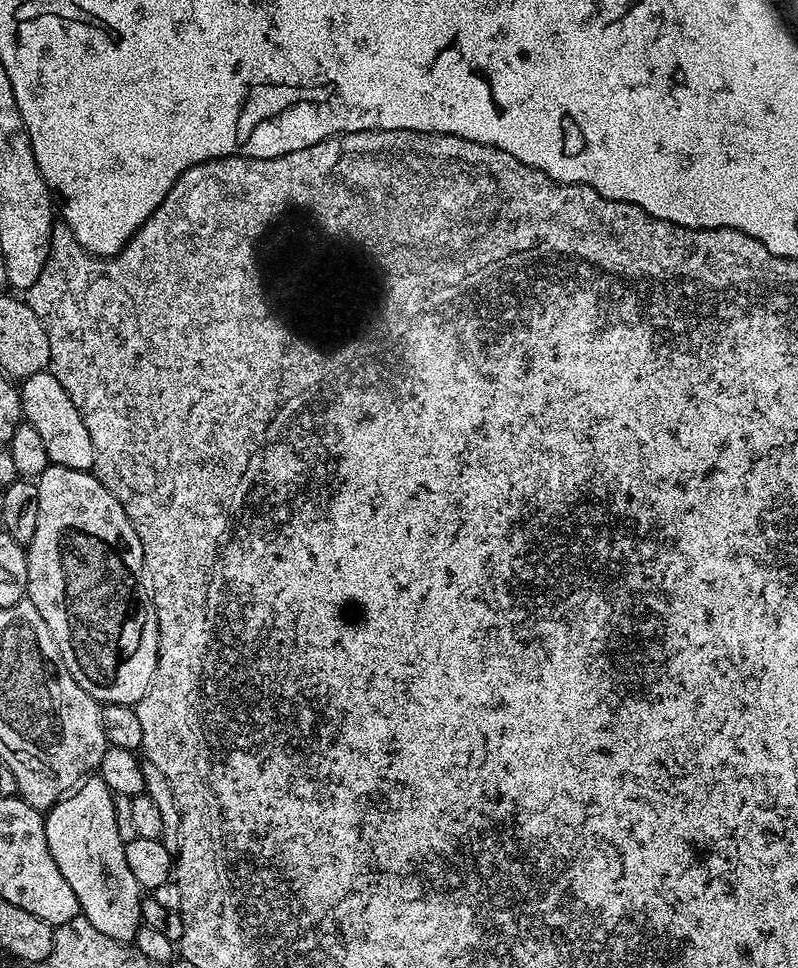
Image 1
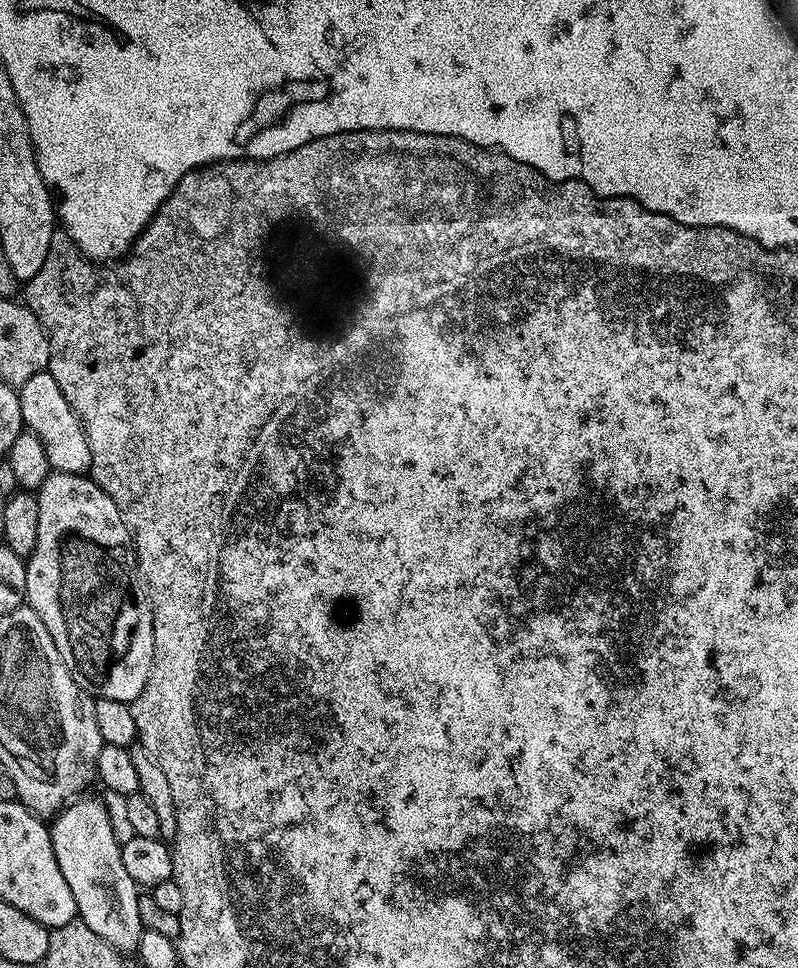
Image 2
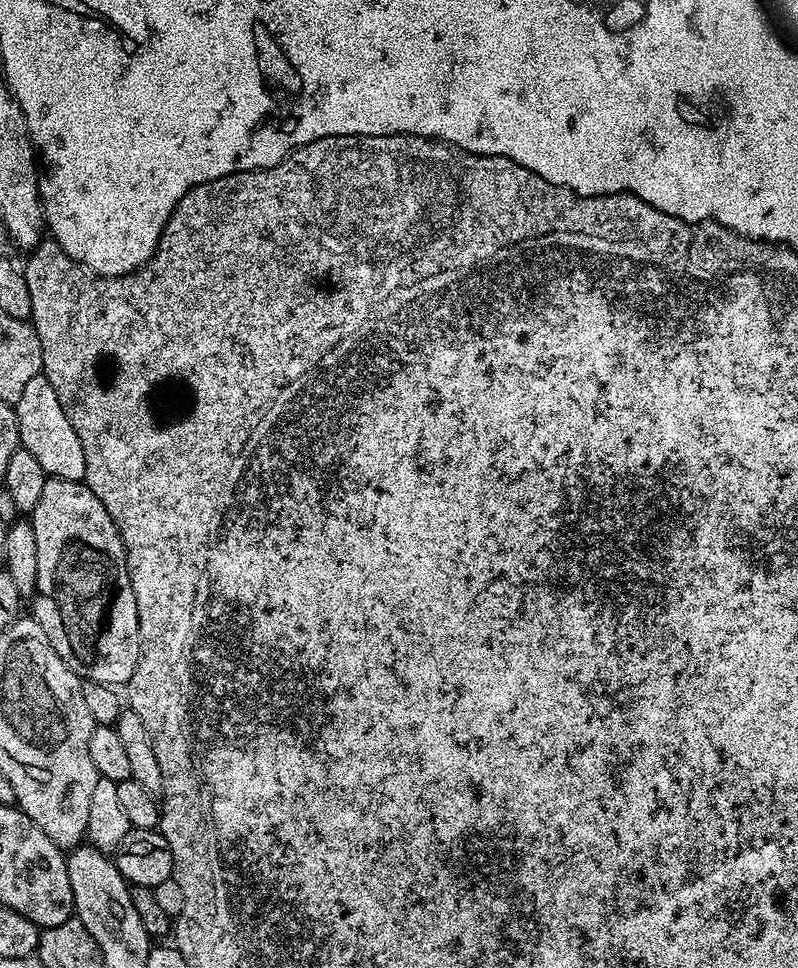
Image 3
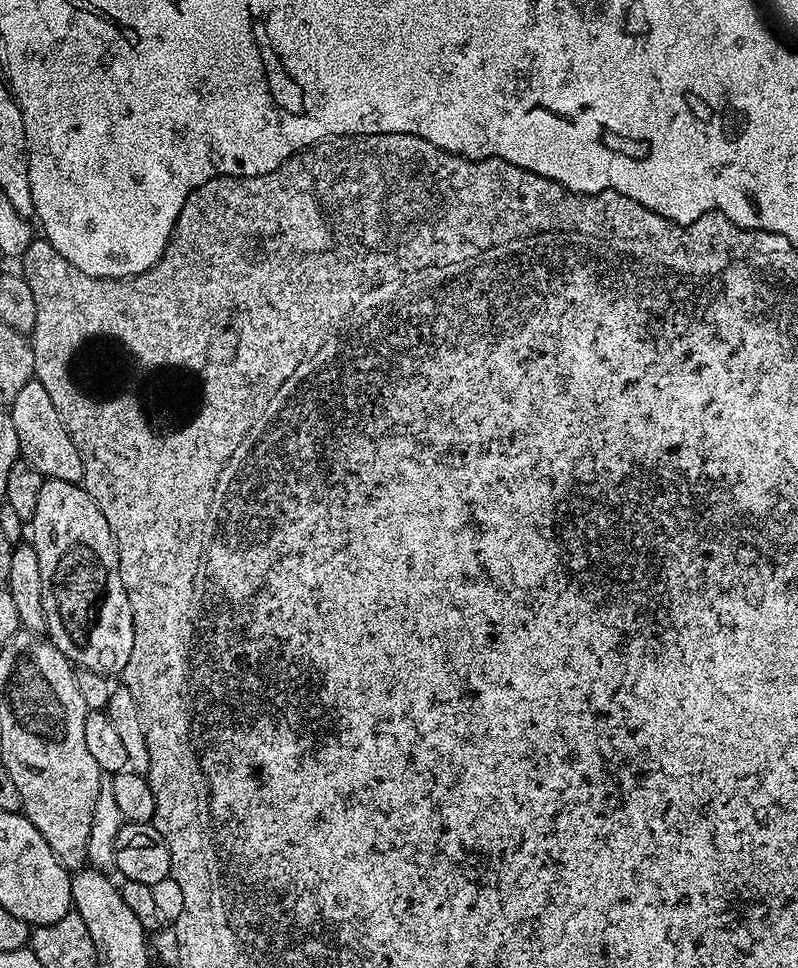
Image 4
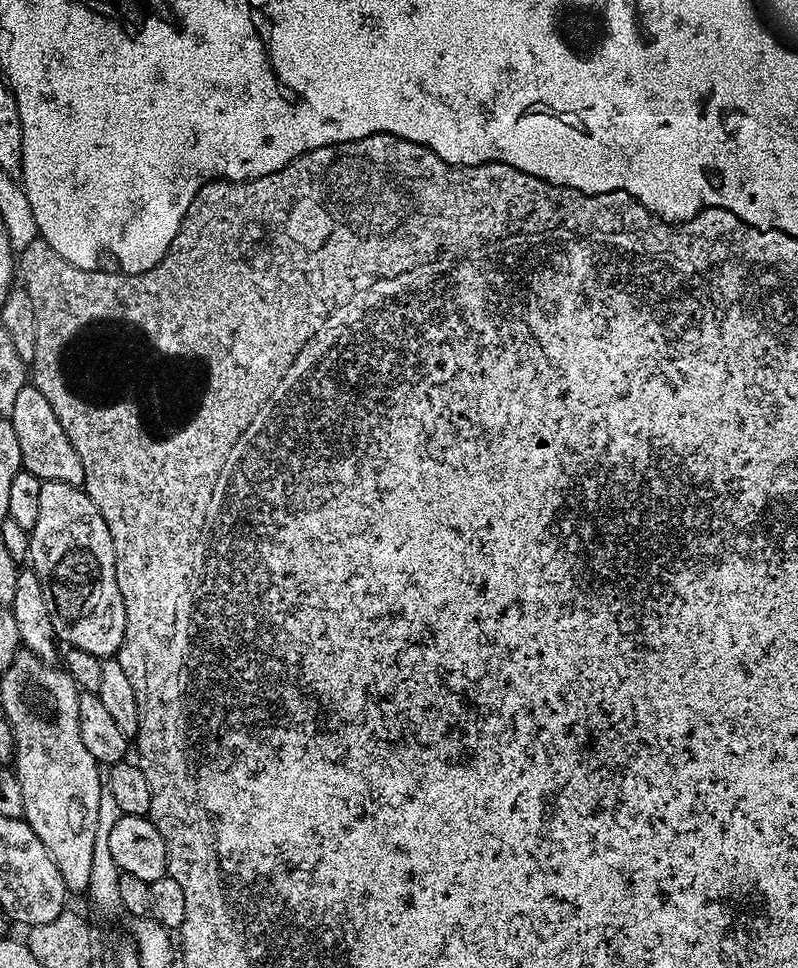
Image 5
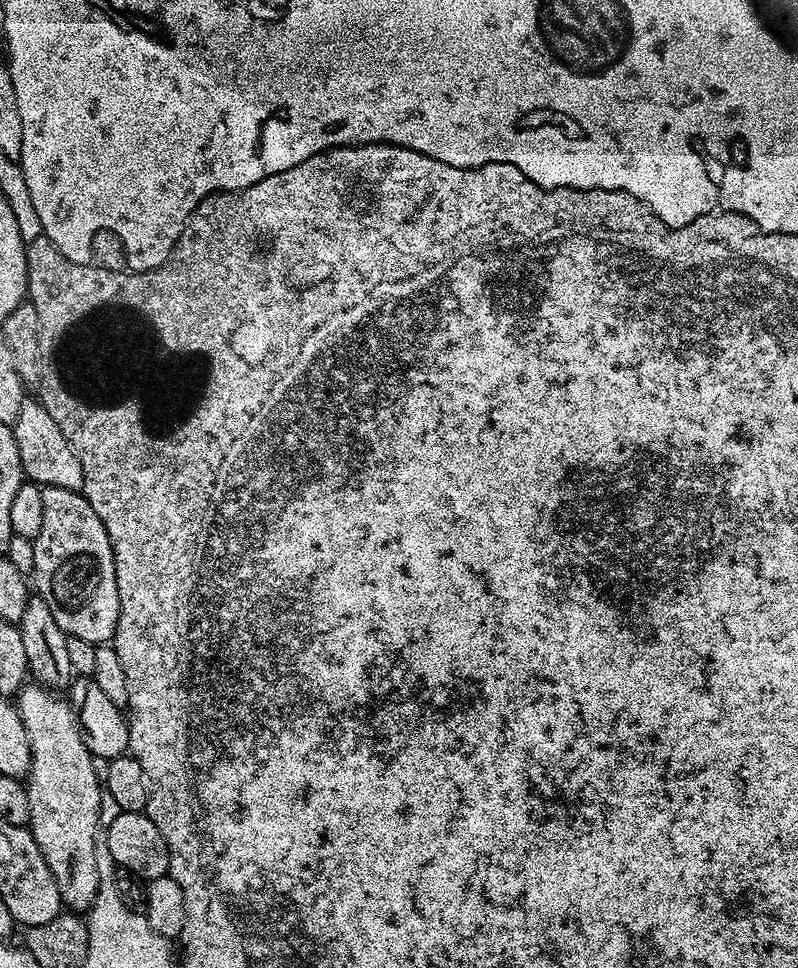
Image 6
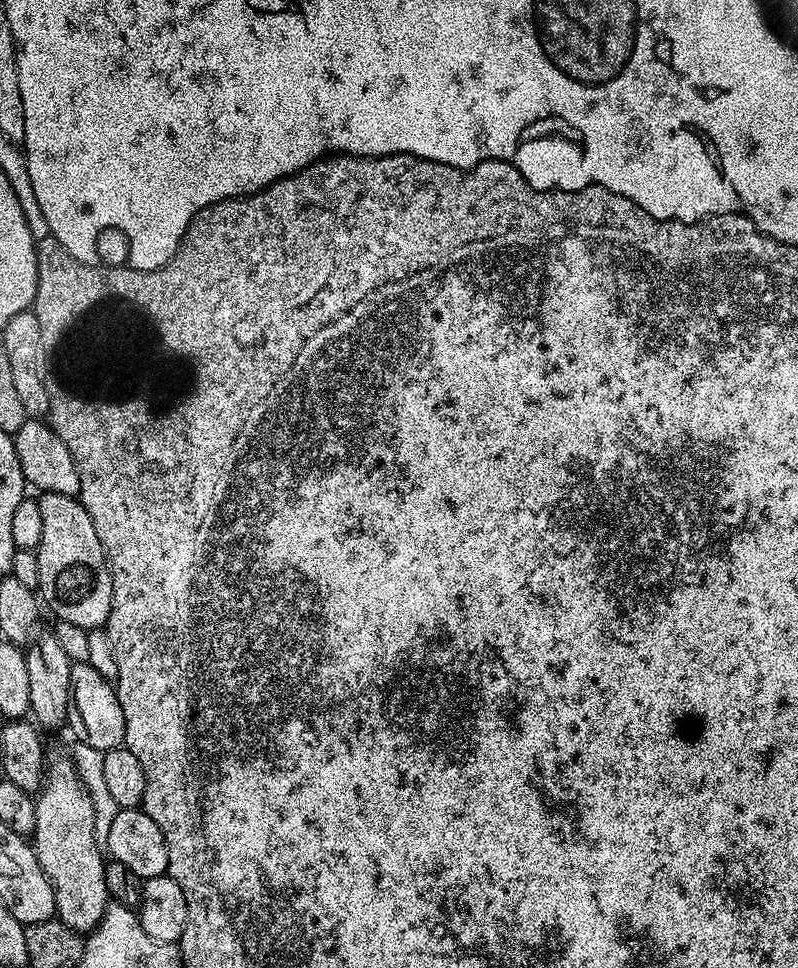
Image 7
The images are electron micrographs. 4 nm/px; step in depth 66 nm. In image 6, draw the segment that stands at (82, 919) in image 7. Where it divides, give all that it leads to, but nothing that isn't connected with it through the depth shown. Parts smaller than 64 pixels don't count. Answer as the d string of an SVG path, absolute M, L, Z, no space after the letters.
M28 682L20 689L14 703L20 712L32 747L32 769L26 777L30 794L30 822L27 827L34 842L38 842L38 850L42 850L42 858L46 858L46 866L50 866L50 874L54 874L54 882L58 882L61 905L73 914L84 914L87 908L89 911L96 903L100 881L98 858L94 858L94 834L98 834L100 825L98 814L102 782L94 774L93 757L82 742L82 734L76 725L72 706L63 695L44 687L43 684Z

